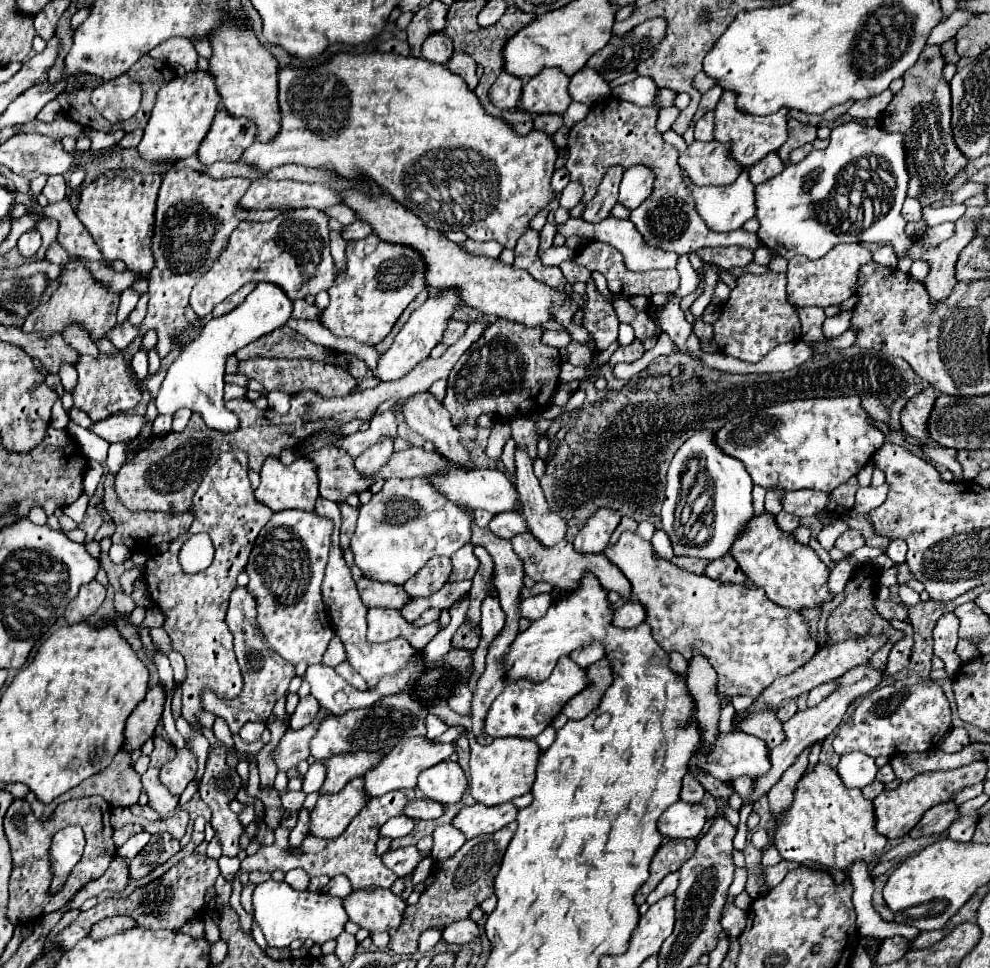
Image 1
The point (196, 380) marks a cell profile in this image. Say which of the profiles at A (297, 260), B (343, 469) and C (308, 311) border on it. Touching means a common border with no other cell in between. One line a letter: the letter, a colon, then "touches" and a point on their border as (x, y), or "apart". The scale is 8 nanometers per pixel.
A: touches (278, 286)
B: apart
C: touches (292, 310)

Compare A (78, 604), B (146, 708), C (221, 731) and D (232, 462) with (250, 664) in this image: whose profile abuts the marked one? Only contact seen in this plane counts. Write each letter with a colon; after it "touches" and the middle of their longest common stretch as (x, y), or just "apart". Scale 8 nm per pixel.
A: apart
B: apart
C: touches (225, 722)
D: touches (235, 657)

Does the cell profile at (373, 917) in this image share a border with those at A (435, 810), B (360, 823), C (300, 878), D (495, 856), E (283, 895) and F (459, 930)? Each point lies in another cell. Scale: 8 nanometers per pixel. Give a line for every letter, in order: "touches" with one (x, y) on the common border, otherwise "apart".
A: apart
B: touches (371, 888)
C: apart
D: touches (402, 921)
E: touches (344, 909)
F: apart

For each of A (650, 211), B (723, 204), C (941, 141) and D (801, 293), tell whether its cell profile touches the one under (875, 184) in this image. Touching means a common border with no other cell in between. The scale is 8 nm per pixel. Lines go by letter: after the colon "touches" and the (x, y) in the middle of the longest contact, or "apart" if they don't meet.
A: touches (758, 239)
B: touches (755, 201)
C: touches (905, 154)
D: touches (826, 253)

